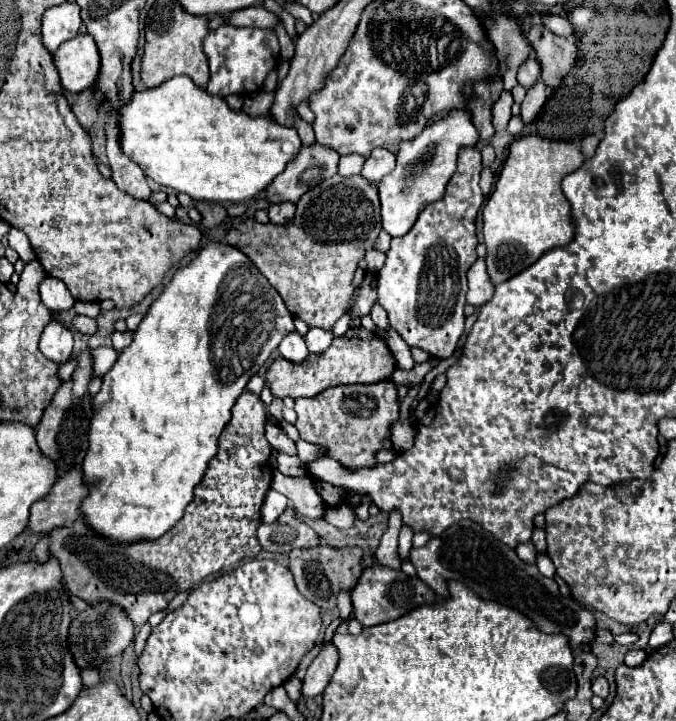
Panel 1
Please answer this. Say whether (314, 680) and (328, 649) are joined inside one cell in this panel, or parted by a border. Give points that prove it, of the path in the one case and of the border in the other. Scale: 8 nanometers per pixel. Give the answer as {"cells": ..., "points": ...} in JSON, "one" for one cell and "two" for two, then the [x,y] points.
{"cells":"one","points":[[319,673]]}

